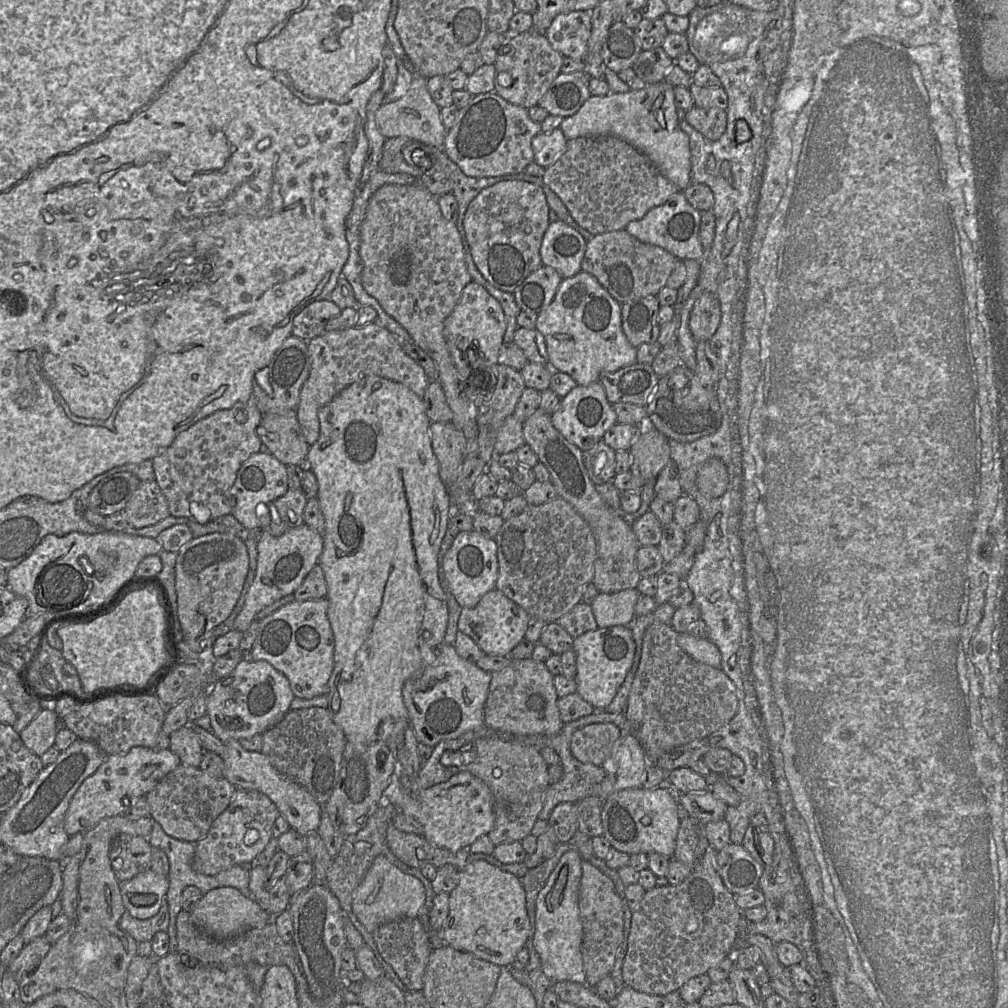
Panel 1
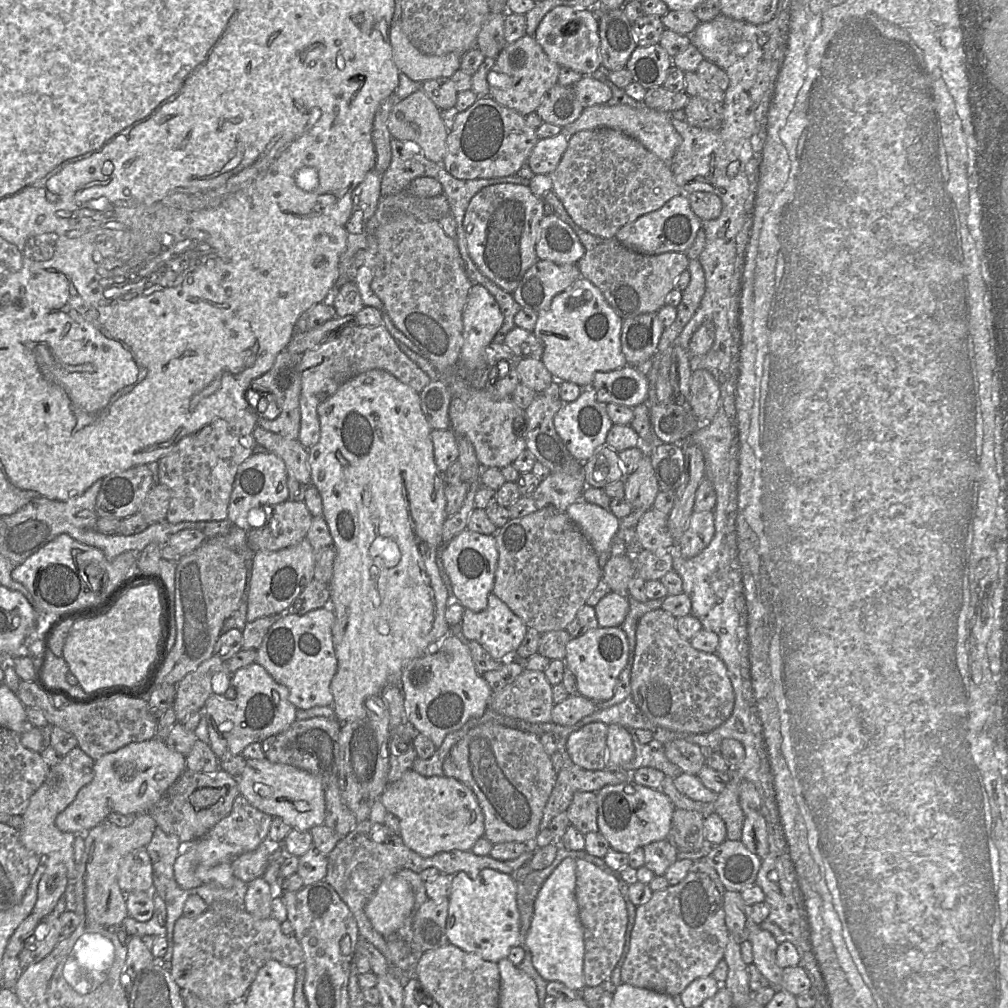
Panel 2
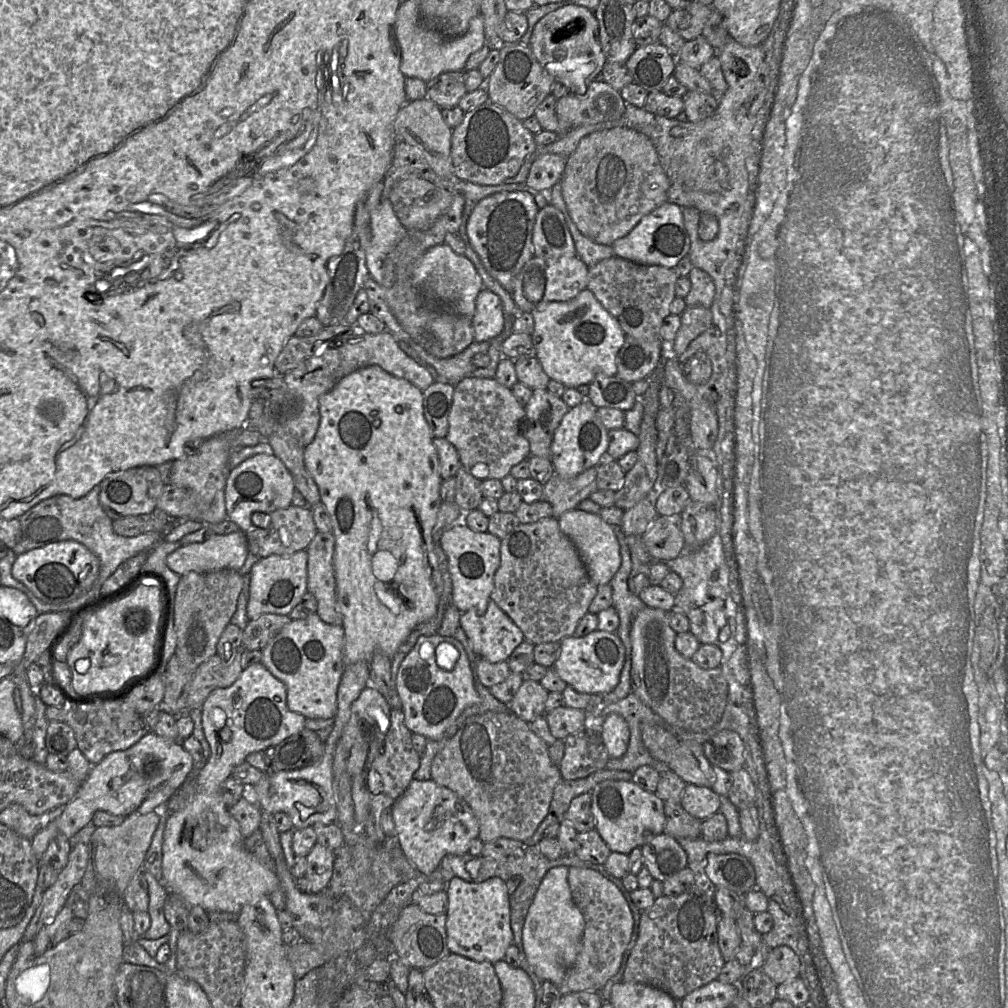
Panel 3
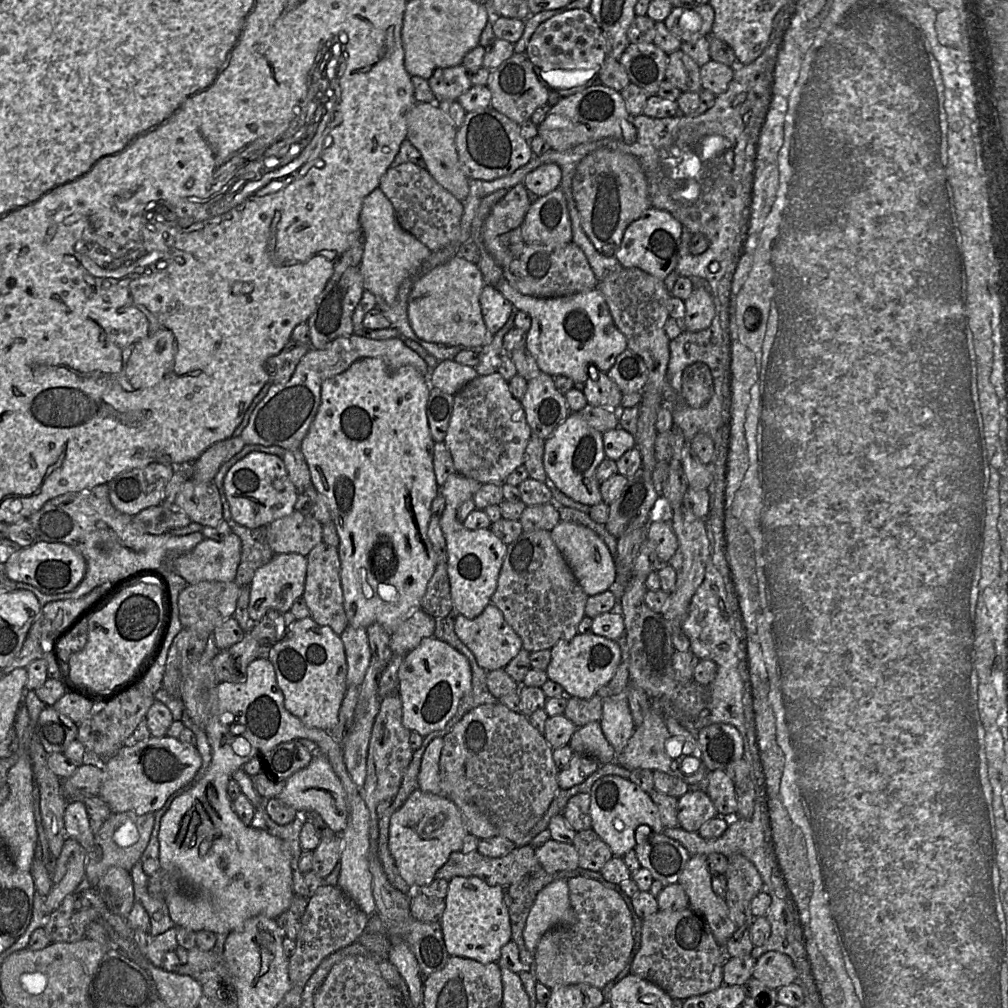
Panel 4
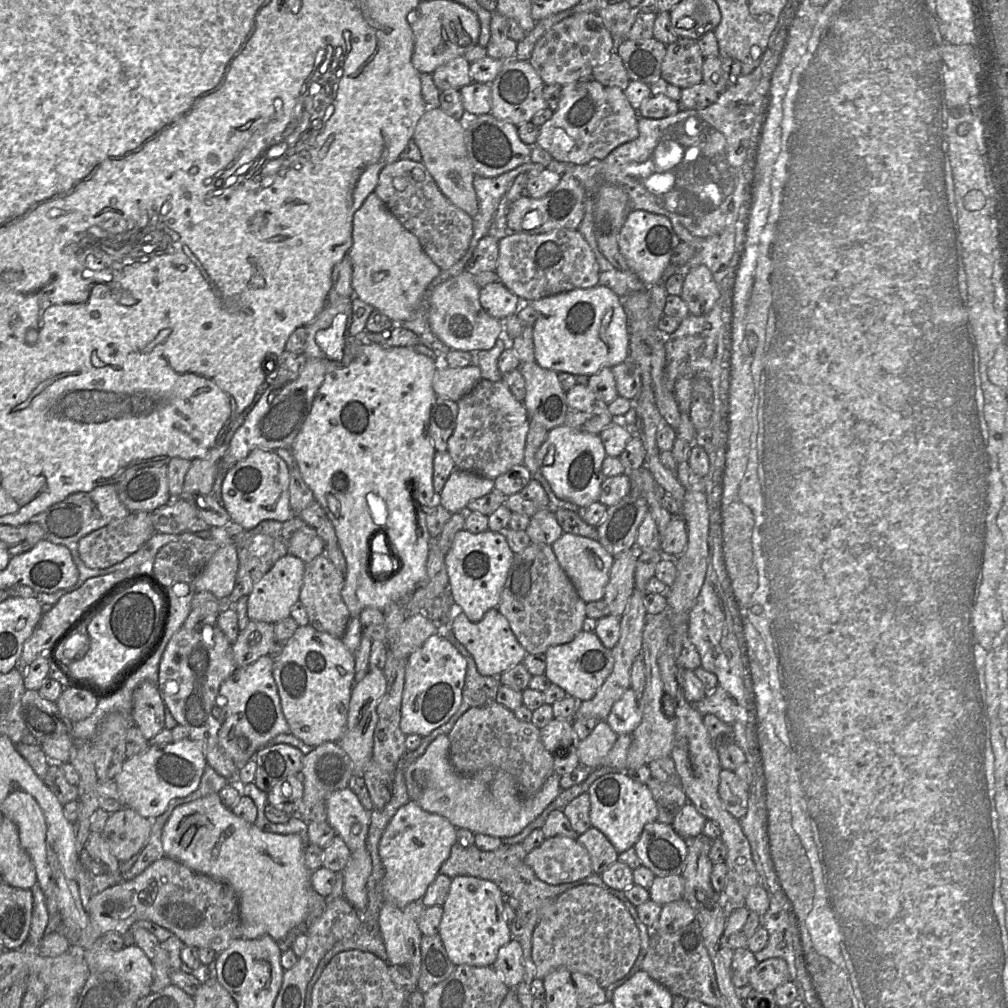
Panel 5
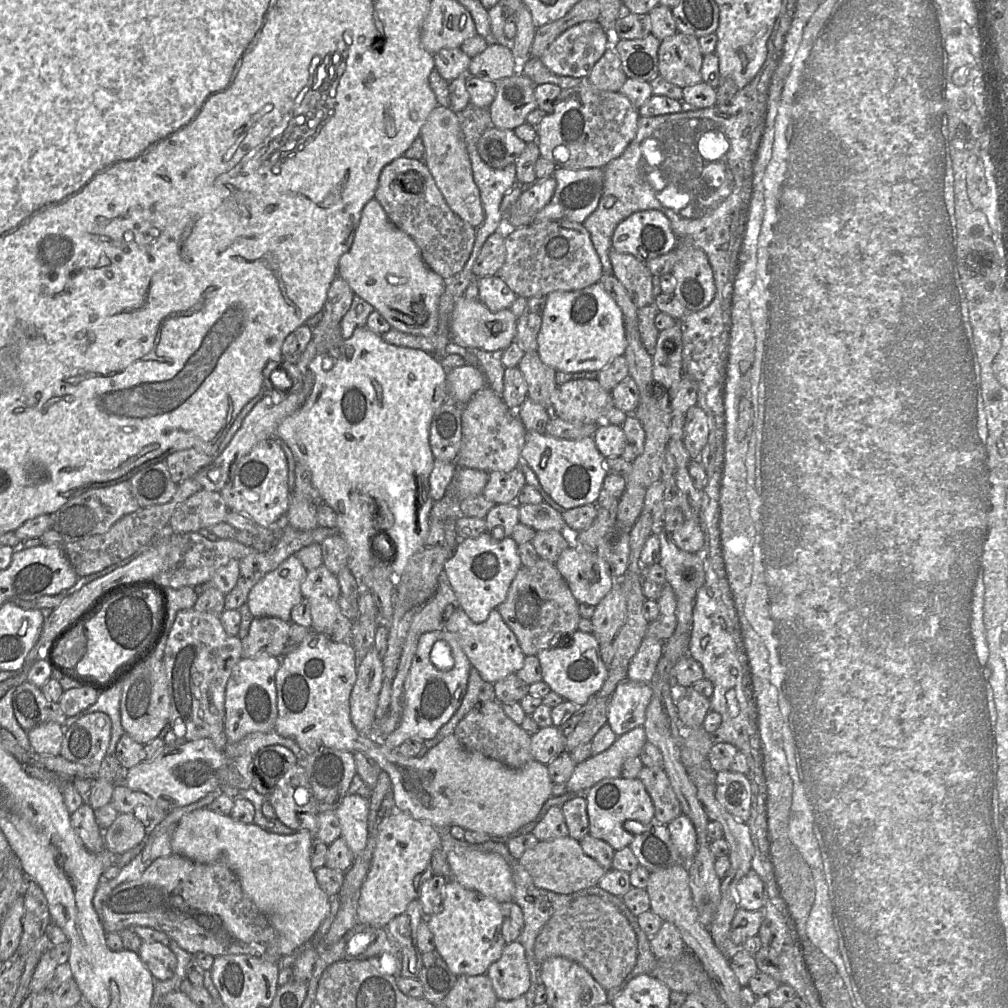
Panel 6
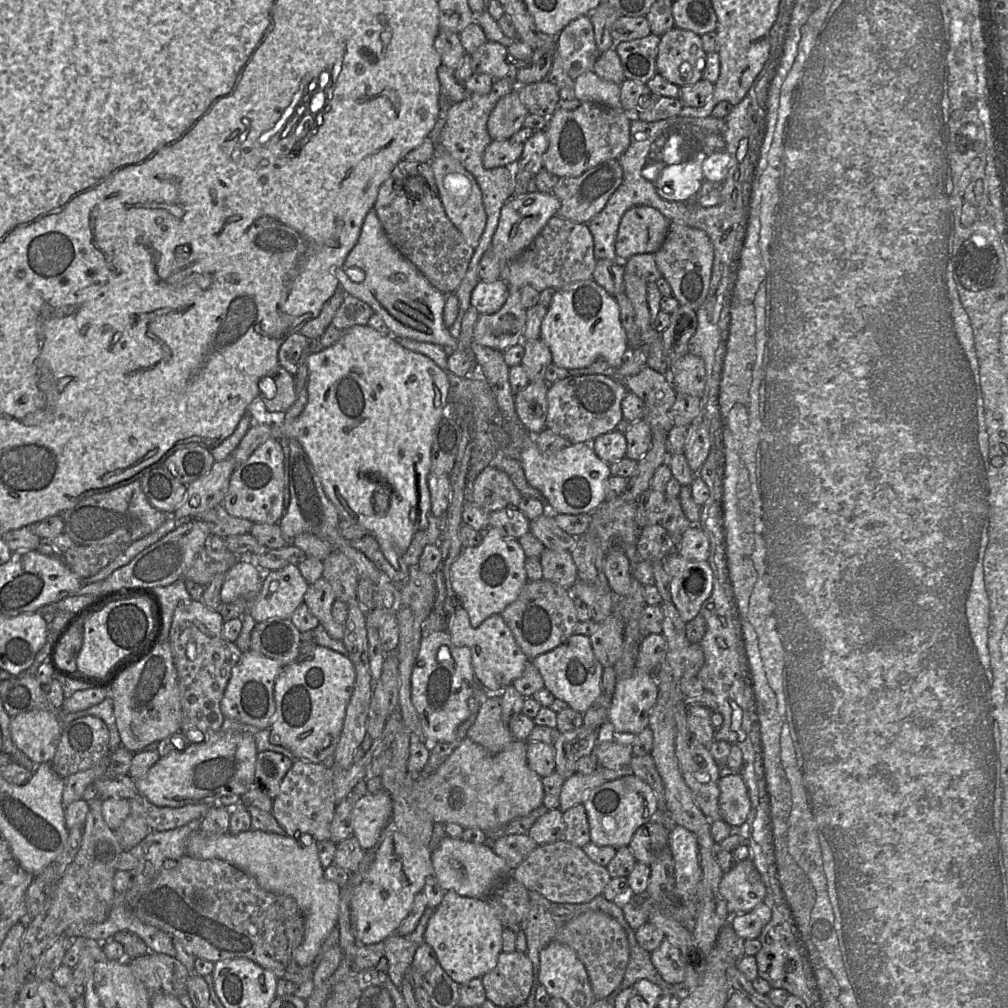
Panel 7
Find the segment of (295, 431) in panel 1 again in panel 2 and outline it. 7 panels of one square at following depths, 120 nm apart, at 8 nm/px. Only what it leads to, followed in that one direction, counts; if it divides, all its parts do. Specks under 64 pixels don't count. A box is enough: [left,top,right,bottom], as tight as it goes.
[253,426,311,486]

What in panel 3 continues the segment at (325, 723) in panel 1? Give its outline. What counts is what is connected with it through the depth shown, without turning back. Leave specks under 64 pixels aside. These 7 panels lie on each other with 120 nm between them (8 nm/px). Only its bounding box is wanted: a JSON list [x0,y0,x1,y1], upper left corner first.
[262,728,324,772]

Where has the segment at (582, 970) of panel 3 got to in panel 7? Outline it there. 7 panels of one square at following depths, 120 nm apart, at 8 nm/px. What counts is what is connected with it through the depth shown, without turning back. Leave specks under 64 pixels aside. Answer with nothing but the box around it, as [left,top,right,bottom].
[553,911,629,999]

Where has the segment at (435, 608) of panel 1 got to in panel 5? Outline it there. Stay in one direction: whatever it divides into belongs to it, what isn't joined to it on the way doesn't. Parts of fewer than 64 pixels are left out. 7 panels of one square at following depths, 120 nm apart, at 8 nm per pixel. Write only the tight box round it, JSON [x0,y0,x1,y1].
[290,343,439,617]

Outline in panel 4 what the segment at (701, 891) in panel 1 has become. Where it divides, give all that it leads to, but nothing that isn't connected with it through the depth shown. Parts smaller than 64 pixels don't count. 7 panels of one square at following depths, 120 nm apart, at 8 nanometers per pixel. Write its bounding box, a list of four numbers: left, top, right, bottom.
[631,908,727,999]

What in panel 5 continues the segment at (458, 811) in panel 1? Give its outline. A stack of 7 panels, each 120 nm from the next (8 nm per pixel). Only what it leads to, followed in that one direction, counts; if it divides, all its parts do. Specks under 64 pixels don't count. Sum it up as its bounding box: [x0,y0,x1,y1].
[378,800,457,908]

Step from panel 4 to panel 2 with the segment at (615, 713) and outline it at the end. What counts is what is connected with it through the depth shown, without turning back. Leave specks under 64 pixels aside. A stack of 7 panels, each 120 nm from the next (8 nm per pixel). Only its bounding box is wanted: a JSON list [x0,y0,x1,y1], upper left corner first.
[607,724,635,771]

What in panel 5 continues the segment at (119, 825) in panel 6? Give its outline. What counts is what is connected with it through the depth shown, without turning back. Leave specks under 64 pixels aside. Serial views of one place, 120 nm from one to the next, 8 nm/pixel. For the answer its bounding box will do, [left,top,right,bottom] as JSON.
[101,807,151,862]

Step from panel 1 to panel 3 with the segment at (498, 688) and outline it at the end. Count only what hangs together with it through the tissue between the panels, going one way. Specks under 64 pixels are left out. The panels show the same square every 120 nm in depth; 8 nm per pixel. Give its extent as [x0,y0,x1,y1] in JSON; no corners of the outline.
[506,680,547,723]

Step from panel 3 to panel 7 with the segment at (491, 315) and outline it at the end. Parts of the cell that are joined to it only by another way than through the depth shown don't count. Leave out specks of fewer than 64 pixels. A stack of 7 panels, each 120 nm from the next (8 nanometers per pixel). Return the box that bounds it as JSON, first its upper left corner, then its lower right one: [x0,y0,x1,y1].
[470,279,508,314]

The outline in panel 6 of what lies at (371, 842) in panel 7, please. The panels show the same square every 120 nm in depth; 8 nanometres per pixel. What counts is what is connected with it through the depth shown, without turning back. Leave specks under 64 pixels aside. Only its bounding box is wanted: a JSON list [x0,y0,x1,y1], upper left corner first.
[335,794,369,857]

